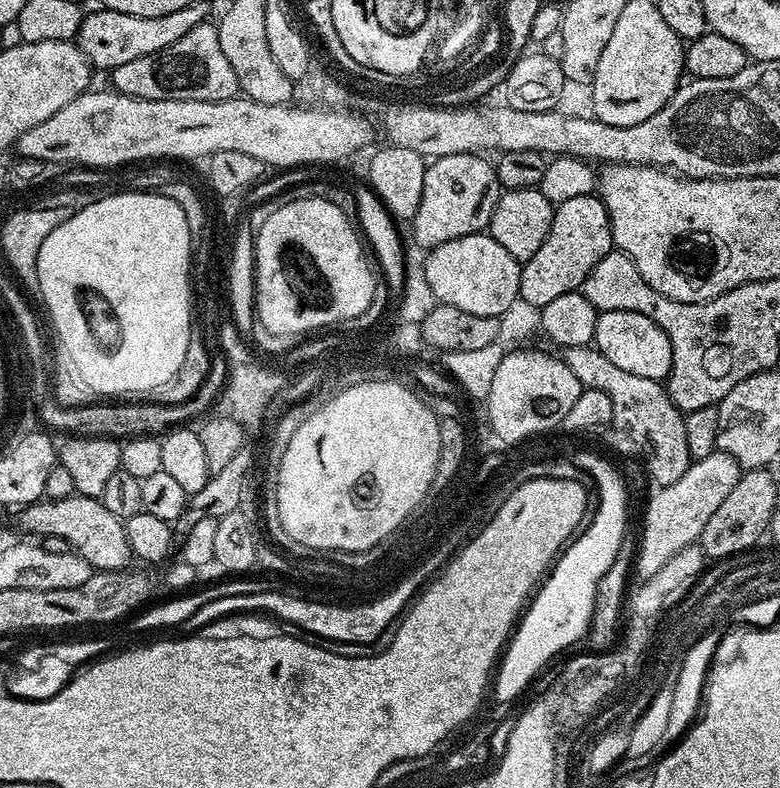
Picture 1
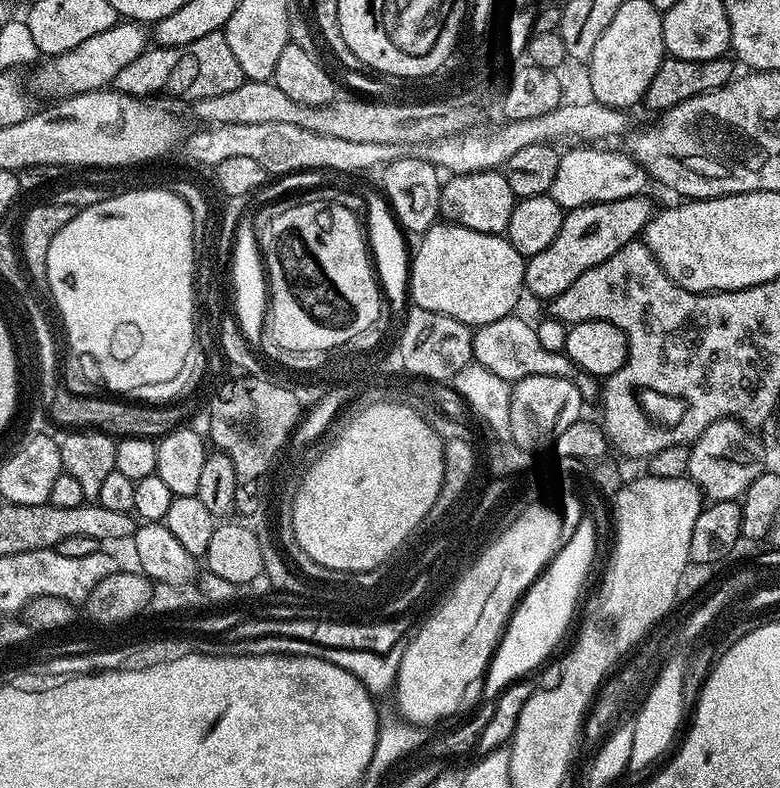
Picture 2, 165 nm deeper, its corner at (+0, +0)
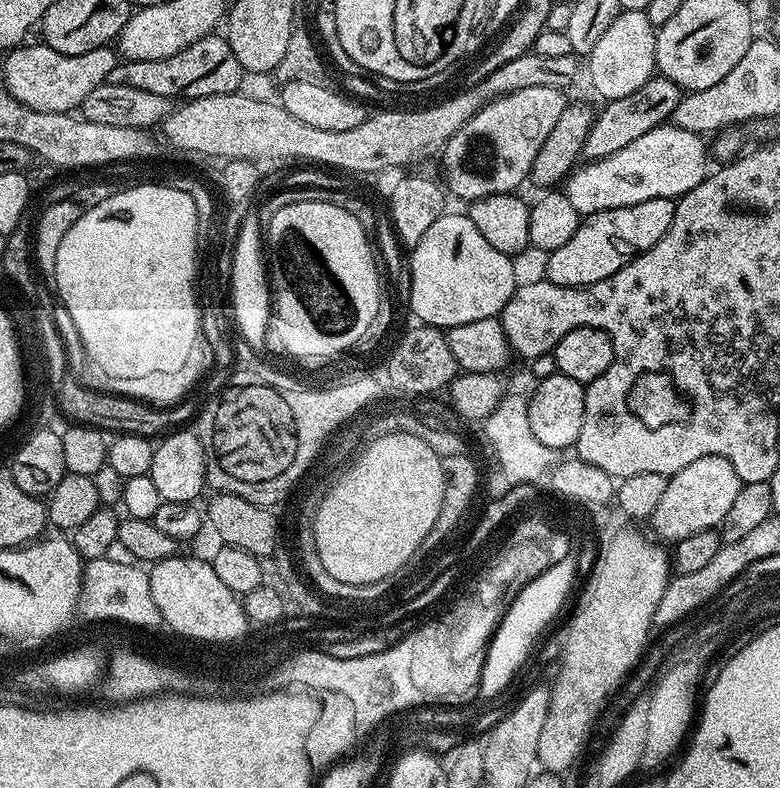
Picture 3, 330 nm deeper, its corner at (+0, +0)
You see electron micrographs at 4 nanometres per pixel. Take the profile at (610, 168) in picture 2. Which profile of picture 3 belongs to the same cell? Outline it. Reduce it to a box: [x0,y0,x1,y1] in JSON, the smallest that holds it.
[562,122,710,217]

